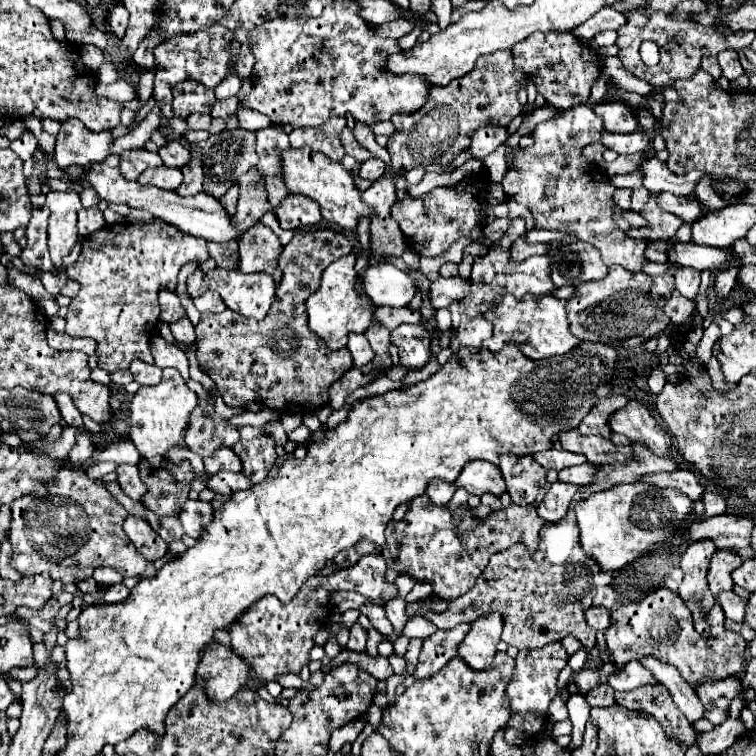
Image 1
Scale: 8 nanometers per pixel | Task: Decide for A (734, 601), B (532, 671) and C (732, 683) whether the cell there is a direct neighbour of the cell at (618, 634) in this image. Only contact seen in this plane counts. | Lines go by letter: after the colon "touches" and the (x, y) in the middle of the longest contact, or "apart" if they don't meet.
A: touches (722, 610)
B: apart
C: touches (731, 675)

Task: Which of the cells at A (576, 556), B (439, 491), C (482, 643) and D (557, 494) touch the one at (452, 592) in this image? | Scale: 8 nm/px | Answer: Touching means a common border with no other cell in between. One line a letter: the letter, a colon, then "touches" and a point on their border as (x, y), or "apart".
A: touches (488, 562)
B: touches (433, 503)
C: apart
D: touches (539, 514)

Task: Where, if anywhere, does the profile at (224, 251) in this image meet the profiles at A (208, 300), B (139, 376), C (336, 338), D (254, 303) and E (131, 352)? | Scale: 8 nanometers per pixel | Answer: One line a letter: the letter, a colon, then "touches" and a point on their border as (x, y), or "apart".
A: apart
B: apart
C: apart
D: touches (227, 269)
E: touches (208, 250)

